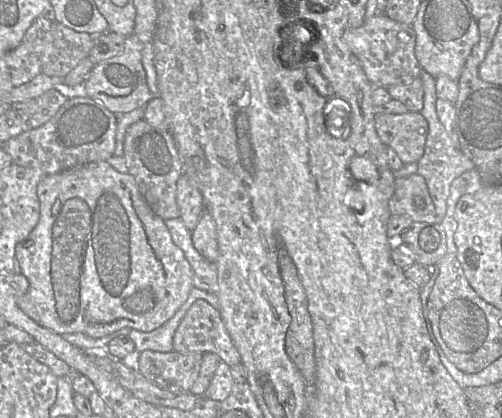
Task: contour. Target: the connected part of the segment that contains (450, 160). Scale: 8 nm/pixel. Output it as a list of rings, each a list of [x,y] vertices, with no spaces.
[[[423,71],[421,80],[424,88],[424,104],[420,113],[428,123],[428,134],[424,153],[416,163],[417,173],[424,178],[437,215],[442,220],[446,214],[447,199],[451,183],[464,172],[474,169],[475,166],[474,163],[462,153],[459,147],[453,145],[453,140],[438,119],[436,112],[437,94],[435,78]]]

